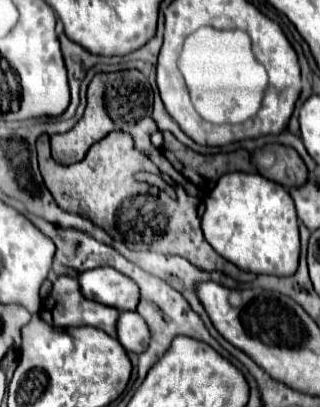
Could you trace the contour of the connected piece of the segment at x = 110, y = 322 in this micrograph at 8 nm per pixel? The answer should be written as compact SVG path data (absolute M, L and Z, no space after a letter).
M58 276L54 280L54 288L46 302L46 308L56 328L94 326L110 336L116 336L116 320L120 312L110 306L86 300L80 294L76 278Z

